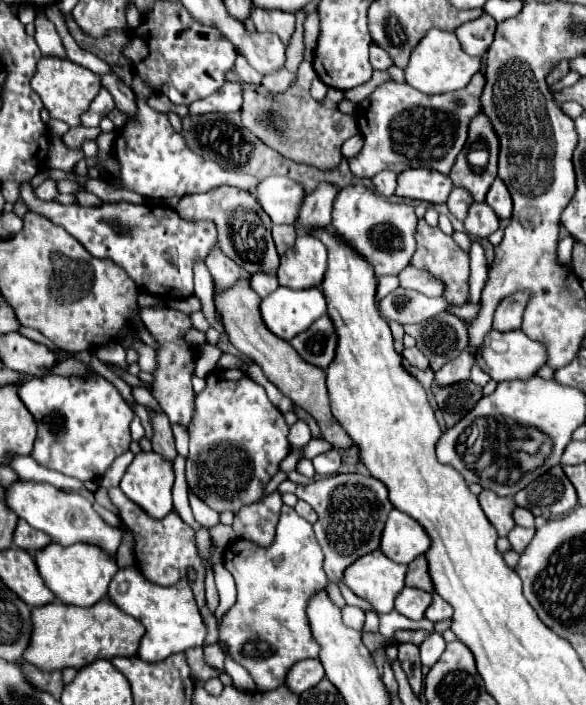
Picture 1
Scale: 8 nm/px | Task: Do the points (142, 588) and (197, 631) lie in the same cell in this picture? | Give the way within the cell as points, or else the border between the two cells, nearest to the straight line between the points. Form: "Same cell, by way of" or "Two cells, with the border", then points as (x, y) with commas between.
Same cell, by way of (162, 603), (181, 616), (196, 629)

